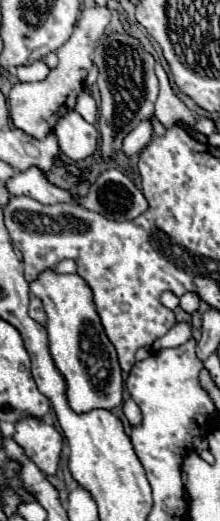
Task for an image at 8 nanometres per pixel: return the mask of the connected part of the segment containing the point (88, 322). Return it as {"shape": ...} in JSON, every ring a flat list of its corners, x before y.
{"shape":[[44,271,38,281,30,283,30,291,42,299,46,313,48,313,48,341,50,341,50,355,66,381,66,399,72,411,88,413,92,409,106,409,112,411,122,405,122,369,118,365,118,355,114,345,108,341,98,313,92,303,92,291,80,275,56,275,54,271]]}

